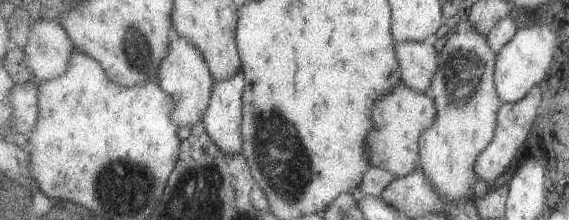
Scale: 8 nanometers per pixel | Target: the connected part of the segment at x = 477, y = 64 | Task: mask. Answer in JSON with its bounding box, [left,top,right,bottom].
[421,26,503,202]

